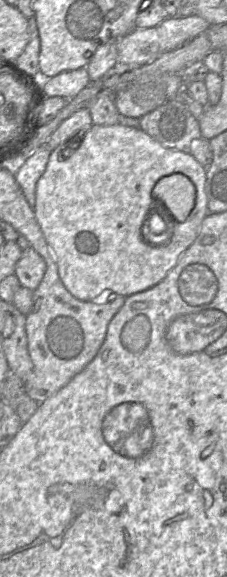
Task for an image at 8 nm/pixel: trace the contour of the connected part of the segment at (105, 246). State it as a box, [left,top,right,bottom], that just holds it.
[34,124,208,303]

